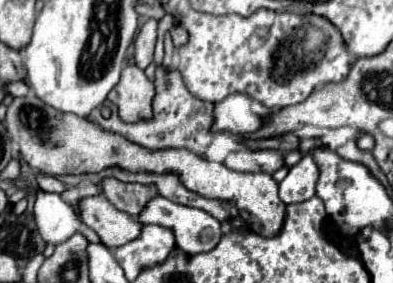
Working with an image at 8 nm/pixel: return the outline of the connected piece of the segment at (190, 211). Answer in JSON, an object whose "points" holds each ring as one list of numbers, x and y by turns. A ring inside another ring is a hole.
{"points":[[156,196,154,200,150,200,150,204,146,206,146,212,142,212,142,216,138,216,138,220,144,224,158,224,158,226,170,228,176,236,176,246,182,248,186,254,200,254,200,252,212,250,218,244,220,234,222,234,220,222,216,218,212,218,208,212,202,212,200,208,176,204,162,196]]}

